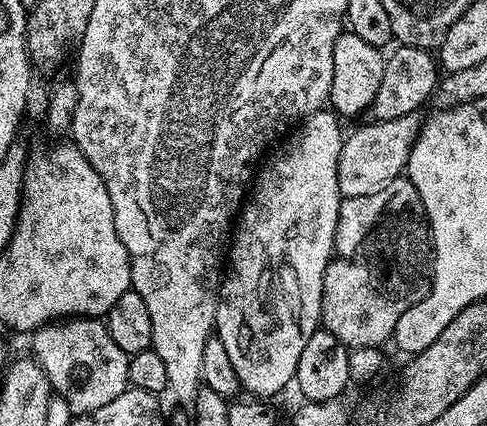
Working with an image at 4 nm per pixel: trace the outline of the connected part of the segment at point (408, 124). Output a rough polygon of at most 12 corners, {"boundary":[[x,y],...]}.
{"boundary":[[419,112],[346,133],[340,197],[404,175]]}

